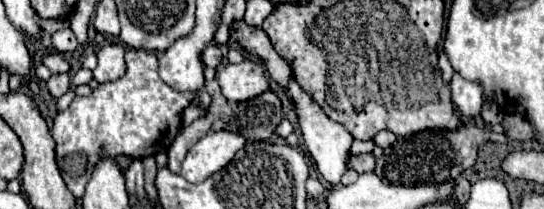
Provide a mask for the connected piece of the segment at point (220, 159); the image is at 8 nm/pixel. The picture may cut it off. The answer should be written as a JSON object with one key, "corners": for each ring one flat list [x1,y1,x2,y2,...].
{"corners":[[219,130,203,136,187,154,181,176,187,182,203,182,215,172,219,172,223,166,227,166,235,152,245,146,245,138,231,130]]}

